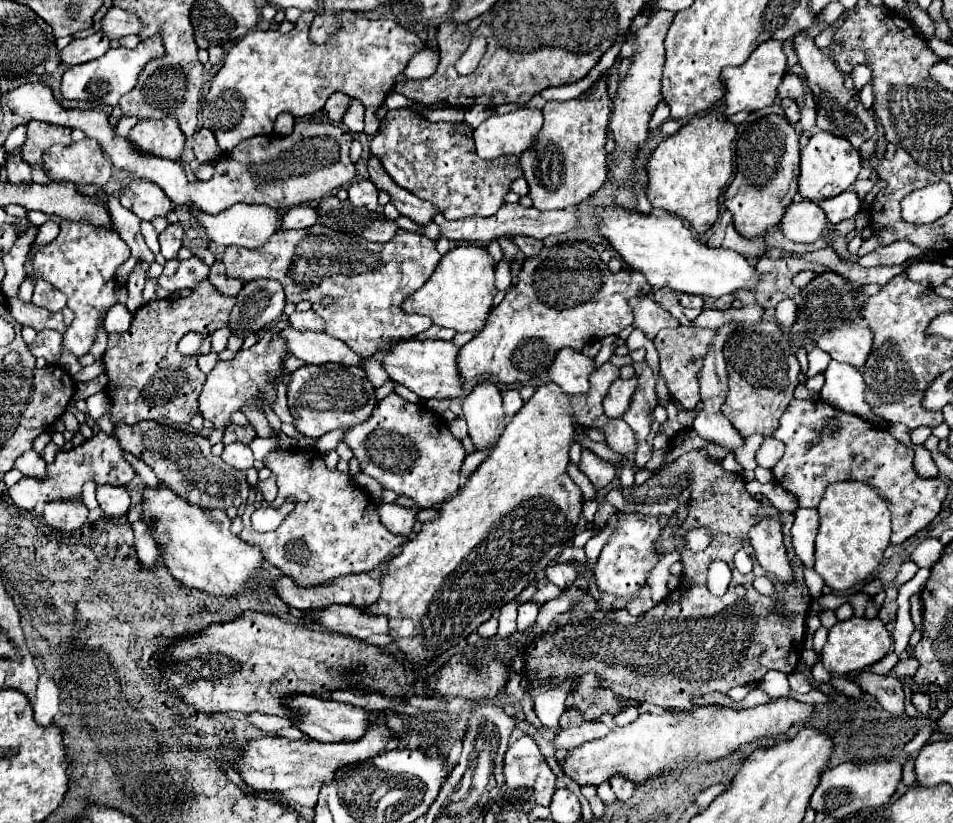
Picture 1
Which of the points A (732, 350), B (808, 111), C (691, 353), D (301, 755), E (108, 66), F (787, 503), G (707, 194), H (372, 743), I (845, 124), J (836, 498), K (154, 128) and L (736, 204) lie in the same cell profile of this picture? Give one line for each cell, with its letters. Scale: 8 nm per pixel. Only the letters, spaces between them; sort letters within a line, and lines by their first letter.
A
B
C
D H
E
F
G
I
J
K
L

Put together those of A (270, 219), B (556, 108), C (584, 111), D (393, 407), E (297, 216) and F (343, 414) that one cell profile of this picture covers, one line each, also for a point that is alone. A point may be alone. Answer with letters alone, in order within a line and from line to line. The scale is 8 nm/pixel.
A
B C
D
E
F

